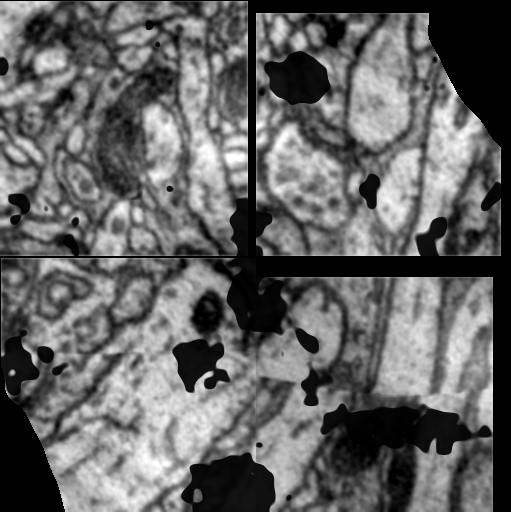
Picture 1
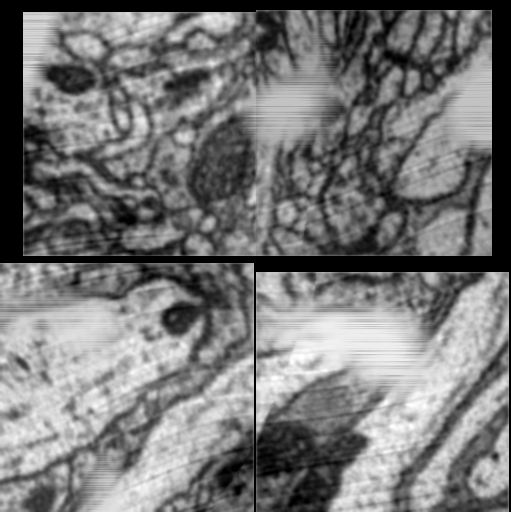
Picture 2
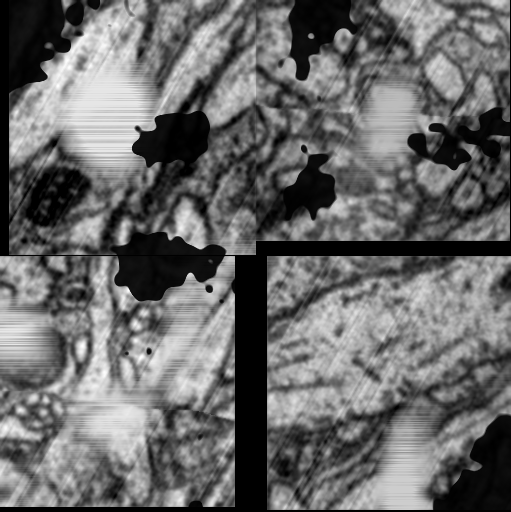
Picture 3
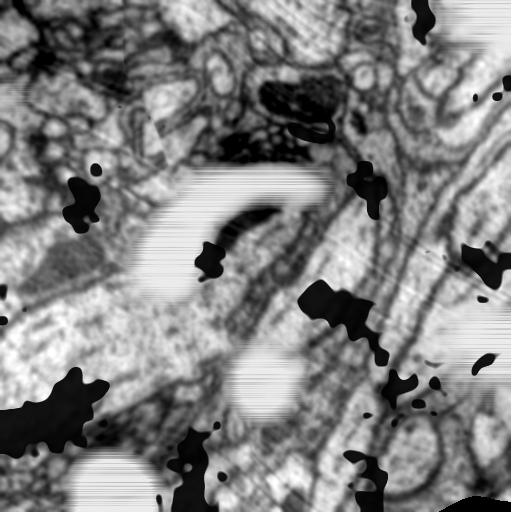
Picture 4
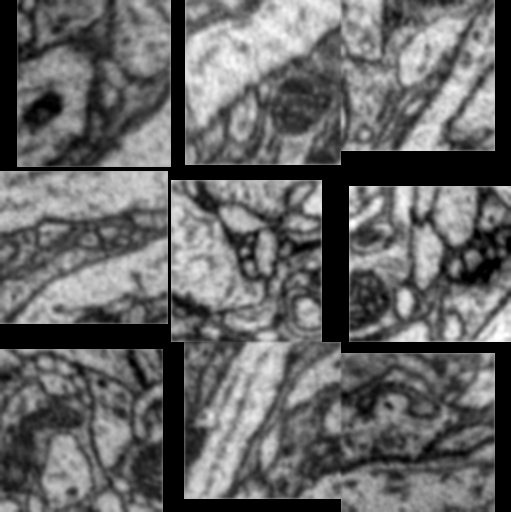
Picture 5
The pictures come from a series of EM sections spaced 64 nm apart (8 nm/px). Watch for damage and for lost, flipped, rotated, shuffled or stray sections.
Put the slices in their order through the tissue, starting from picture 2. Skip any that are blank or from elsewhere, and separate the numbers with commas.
2, 1, 5, 3, 4

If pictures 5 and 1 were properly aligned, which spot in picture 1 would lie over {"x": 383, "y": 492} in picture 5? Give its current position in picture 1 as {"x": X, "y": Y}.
{"x": 138, "y": 378}

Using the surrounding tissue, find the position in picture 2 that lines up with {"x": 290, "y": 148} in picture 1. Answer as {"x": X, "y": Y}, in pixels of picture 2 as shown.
{"x": 349, "y": 171}

